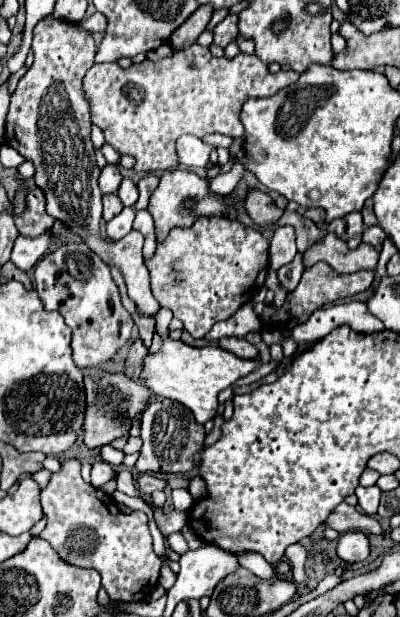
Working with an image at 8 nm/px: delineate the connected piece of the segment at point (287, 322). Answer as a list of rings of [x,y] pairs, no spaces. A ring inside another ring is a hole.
[[[316,263],[316,265],[308,267],[308,269],[304,269],[298,287],[292,293],[288,293],[288,297],[286,297],[286,301],[284,301],[284,305],[280,309],[276,309],[274,305],[256,303],[256,313],[258,313],[260,321],[262,321],[262,325],[266,325],[266,327],[292,329],[298,323],[304,323],[322,305],[344,299],[344,297],[352,297],[356,293],[362,293],[362,291],[370,289],[372,281],[374,281],[374,271],[356,271],[356,273],[340,275],[328,263]]]

